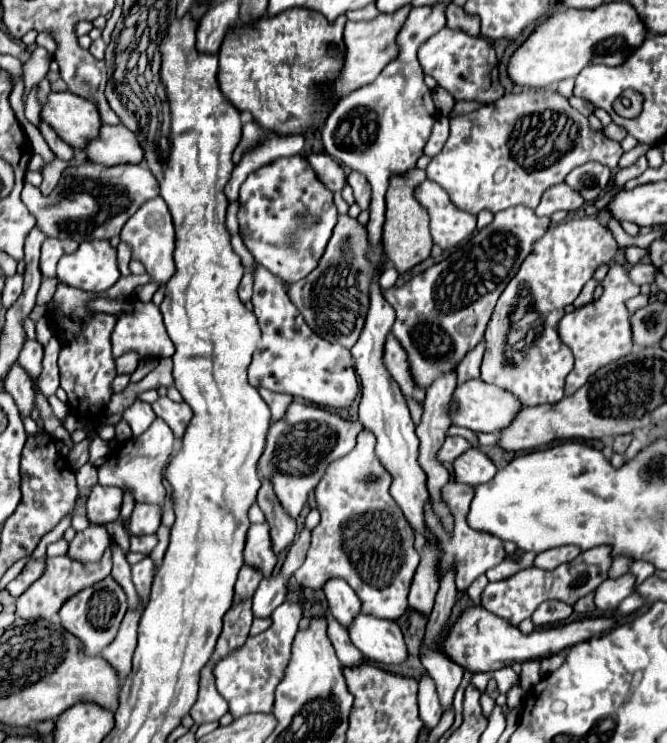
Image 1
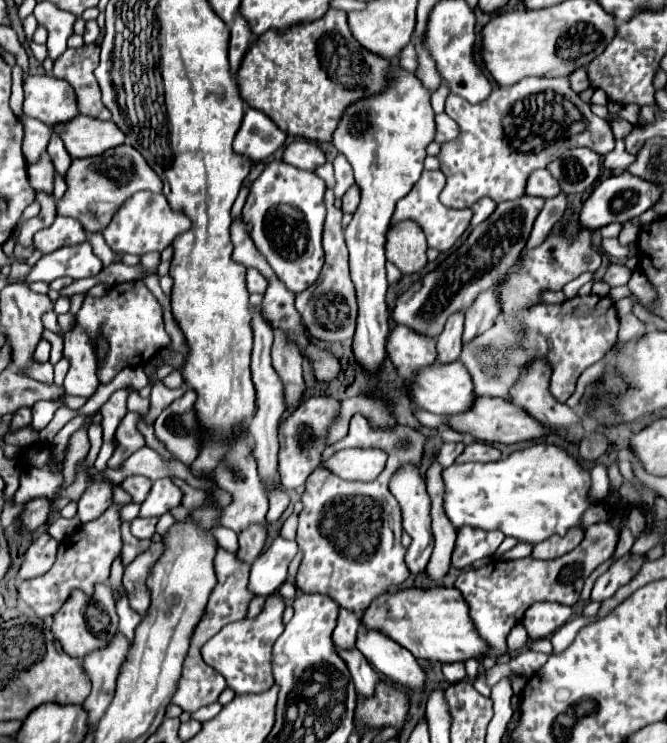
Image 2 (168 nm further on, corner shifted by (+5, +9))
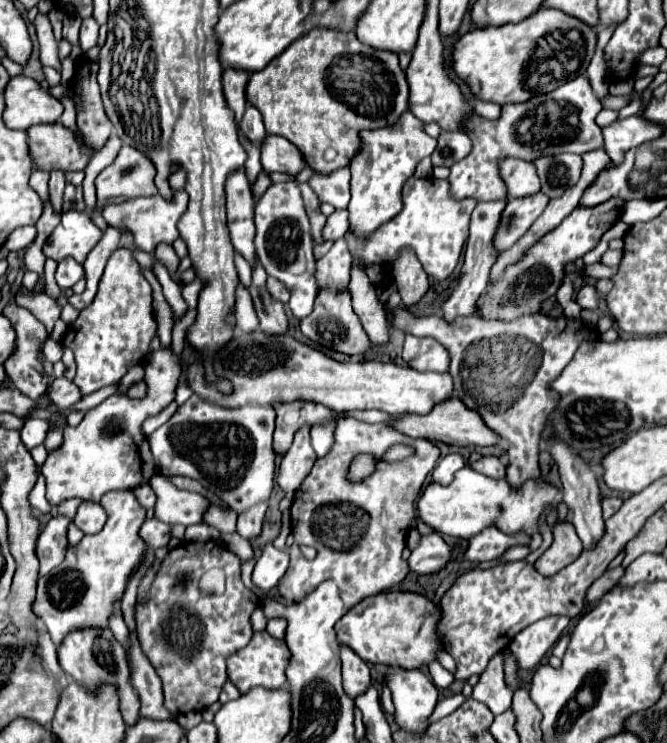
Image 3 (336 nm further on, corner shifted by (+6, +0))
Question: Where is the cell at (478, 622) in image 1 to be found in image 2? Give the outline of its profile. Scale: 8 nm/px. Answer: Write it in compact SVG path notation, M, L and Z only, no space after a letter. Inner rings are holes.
M436 586L430 590L404 588L398 592L386 592L386 594L378 596L378 600L374 600L374 604L370 604L370 608L366 608L366 612L362 614L360 620L368 630L382 632L384 636L392 638L400 646L408 648L416 658L430 660L430 662L464 662L468 658L482 658L482 654L488 650L486 644L478 638L478 632L468 616L468 604L456 588Z

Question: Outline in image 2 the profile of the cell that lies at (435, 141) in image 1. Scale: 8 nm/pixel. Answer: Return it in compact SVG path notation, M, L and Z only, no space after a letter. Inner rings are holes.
M438 114L438 116L436 116L436 126L438 126L436 142L446 144L446 142L454 142L454 140L458 140L458 136L460 136L460 128L458 128L458 124L456 124L448 114Z

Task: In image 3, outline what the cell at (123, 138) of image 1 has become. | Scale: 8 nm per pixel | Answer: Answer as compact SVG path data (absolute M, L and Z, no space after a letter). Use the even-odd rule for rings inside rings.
M61 123L33 125L27 133L31 159L43 171L83 171L95 153L83 141L83 135L77 135Z

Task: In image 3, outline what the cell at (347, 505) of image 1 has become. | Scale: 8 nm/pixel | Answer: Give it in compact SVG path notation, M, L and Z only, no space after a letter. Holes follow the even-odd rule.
M353 417L339 419L333 449L329 455L315 461L295 495L291 507L295 545L289 549L291 567L279 583L279 593L289 603L295 603L305 599L317 585L331 579L335 581L345 607L351 609L365 597L379 595L401 583L409 573L409 565L403 561L401 551L405 547L409 525L415 519L415 501L437 459L439 449L427 439L407 437L385 423L371 425ZM395 443L415 447L415 457L395 463L383 461L383 453ZM359 453L371 453L377 463L369 477L353 483L347 479L347 473ZM299 545L315 547L315 559L305 559Z

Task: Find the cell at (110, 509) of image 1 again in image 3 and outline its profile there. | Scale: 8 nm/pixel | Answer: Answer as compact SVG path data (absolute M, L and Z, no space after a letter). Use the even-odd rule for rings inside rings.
M83 501L77 509L77 515L73 519L73 523L83 531L83 533L97 533L103 529L107 519L107 513L103 509L101 503L95 501Z

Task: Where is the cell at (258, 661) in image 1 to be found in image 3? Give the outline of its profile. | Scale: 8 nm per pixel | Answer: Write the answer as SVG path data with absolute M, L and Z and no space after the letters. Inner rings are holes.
M257 631L243 649L227 657L227 677L241 693L247 693L249 689L259 685L267 689L279 689L285 685L287 657L289 657L289 649L283 639L271 637L267 631Z

